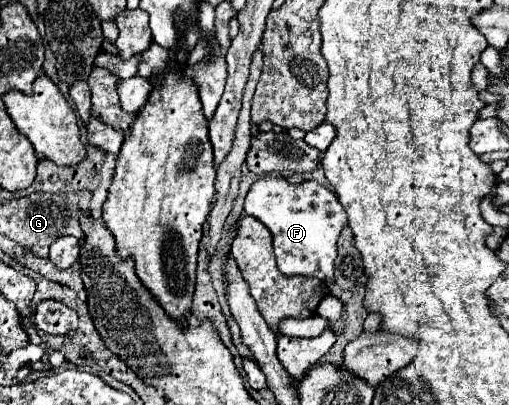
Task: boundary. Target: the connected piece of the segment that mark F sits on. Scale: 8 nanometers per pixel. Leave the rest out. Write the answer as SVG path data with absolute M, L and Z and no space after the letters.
M263 177L249 189L245 213L259 219L271 231L277 267L283 275L317 277L325 283L335 281L337 239L347 225L347 213L333 191L315 181L291 185L283 177Z

